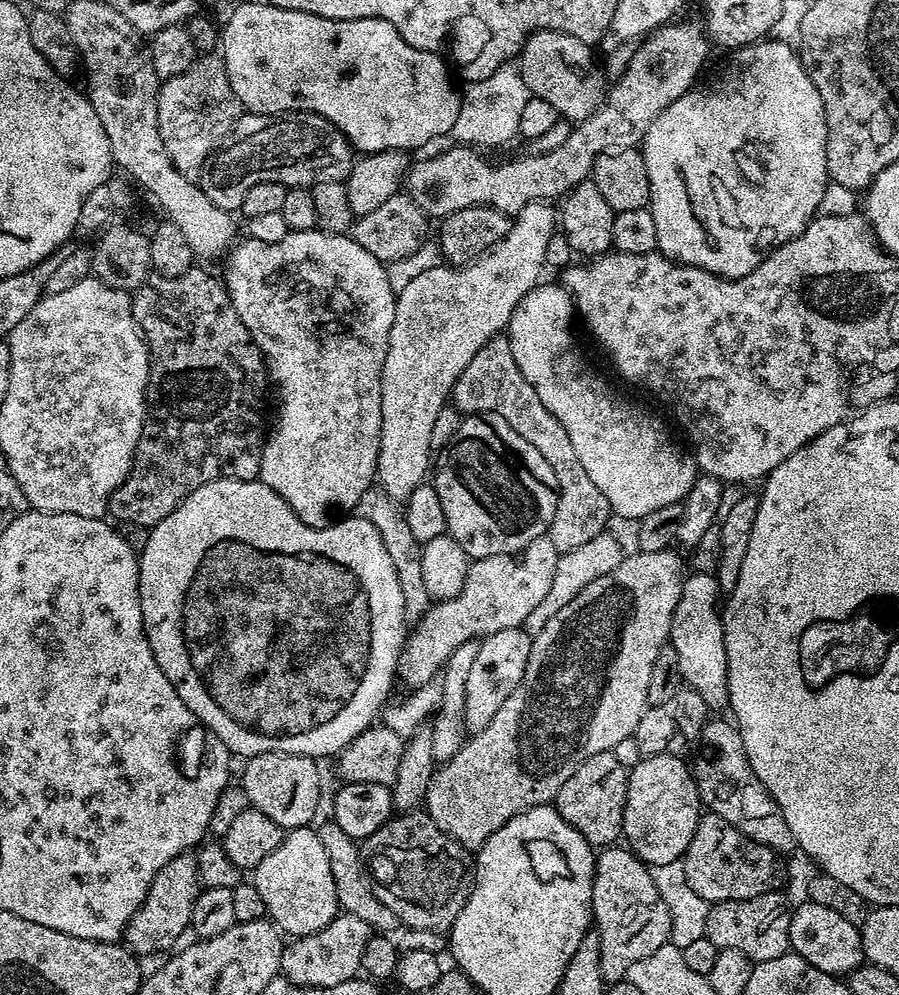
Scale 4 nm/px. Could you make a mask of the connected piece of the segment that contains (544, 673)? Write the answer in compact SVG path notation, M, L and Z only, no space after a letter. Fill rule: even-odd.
M639 550L633 551L633 556L630 554L625 555L620 564L614 566L609 573L602 574L601 577L595 578L589 585L586 585L584 589L578 593L577 597L574 598L572 602L567 603L562 610L558 611L558 614L554 615L546 626L543 626L540 633L532 636L532 649L530 650L530 658L526 662L526 674L522 674L522 682L518 682L518 686L514 690L514 694L510 694L510 698L506 698L506 702L502 702L502 710L498 710L498 714L494 714L494 718L490 718L490 722L484 727L479 729L478 734L472 741L470 739L460 745L460 751L456 753L456 756L447 763L441 763L439 767L435 769L432 776L429 778L428 789L425 790L423 803L426 807L426 813L434 822L439 825L440 829L446 832L452 839L456 840L457 843L463 846L479 846L485 844L492 834L494 834L498 829L502 827L506 822L510 822L510 818L514 818L518 814L527 812L530 808L537 808L539 804L547 804L549 802L555 801L556 791L564 785L565 782L570 778L572 769L576 765L583 762L586 758L590 758L594 754L602 754L603 752L613 751L624 738L630 738L636 735L636 727L638 722L642 722L642 714L650 707L648 703L648 691L650 690L650 674L654 674L654 662L658 658L658 654L662 649L669 643L670 637L672 635L672 619L676 613L676 607L680 601L680 595L682 594L682 586L684 585L684 577L686 575L686 569L684 569L684 564L680 561L680 556L676 553L676 550L669 550L666 552L642 552Z

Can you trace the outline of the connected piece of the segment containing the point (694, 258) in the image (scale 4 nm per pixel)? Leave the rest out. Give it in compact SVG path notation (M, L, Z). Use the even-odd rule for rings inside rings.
M765 38L757 40L754 44L747 44L744 48L735 49L728 69L721 74L720 80L713 82L709 88L693 87L682 98L670 102L658 118L646 130L642 141L642 151L646 162L646 174L650 182L652 199L650 207L654 214L654 226L658 229L657 249L677 264L688 264L692 268L704 268L708 272L726 280L737 280L750 274L757 268L764 257L771 253L773 248L780 248L790 242L809 222L817 215L822 194L830 182L828 167L826 166L826 142L828 141L828 127L826 114L822 106L822 94L808 77L808 71L800 61L797 49L780 40Z

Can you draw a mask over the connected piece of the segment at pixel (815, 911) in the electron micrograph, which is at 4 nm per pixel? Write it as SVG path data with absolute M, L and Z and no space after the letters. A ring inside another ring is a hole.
M811 902L803 903L800 905L797 903L792 914L790 932L791 951L795 952L797 956L806 958L806 962L818 966L818 970L833 974L849 974L860 965L863 965L866 960L866 953L864 950L864 938L858 925L846 918L842 918L842 914L838 914L838 910L830 910L830 906L818 906Z

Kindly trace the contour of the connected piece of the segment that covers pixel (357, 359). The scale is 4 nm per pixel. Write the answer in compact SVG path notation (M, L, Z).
M319 230L289 231L288 236L282 238L282 242L273 244L244 238L241 244L236 242L231 245L227 256L228 261L224 264L224 272L222 271L222 283L228 289L228 296L232 300L238 318L242 318L246 330L264 353L266 371L271 383L273 385L276 383L276 396L280 399L280 405L276 408L276 429L273 432L271 429L267 433L260 449L259 479L270 490L278 493L292 507L294 514L302 522L306 522L311 528L323 528L337 514L351 513L356 507L358 498L362 498L362 494L366 494L366 490L373 487L377 479L376 463L380 453L380 431L384 417L380 379L386 362L390 326L394 326L397 293L390 290L387 267L381 264L378 258L374 258L374 254L366 254L366 250L362 250L362 246L358 246L358 242L348 234L333 234Z

